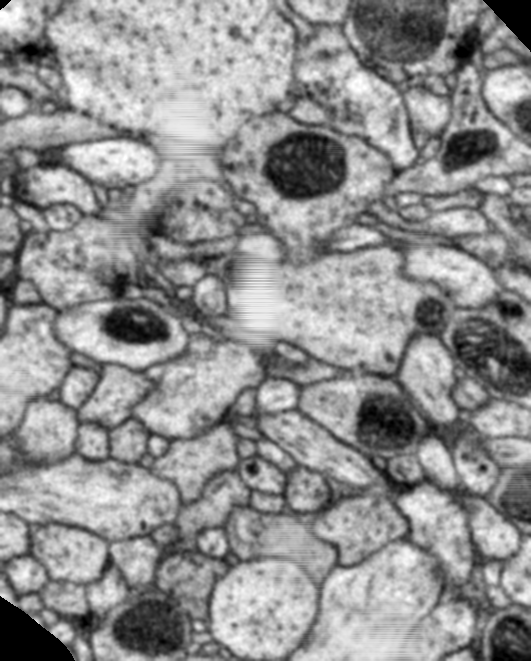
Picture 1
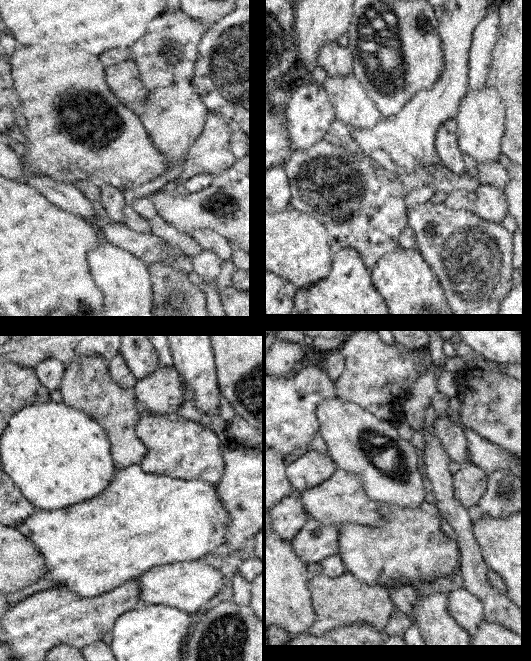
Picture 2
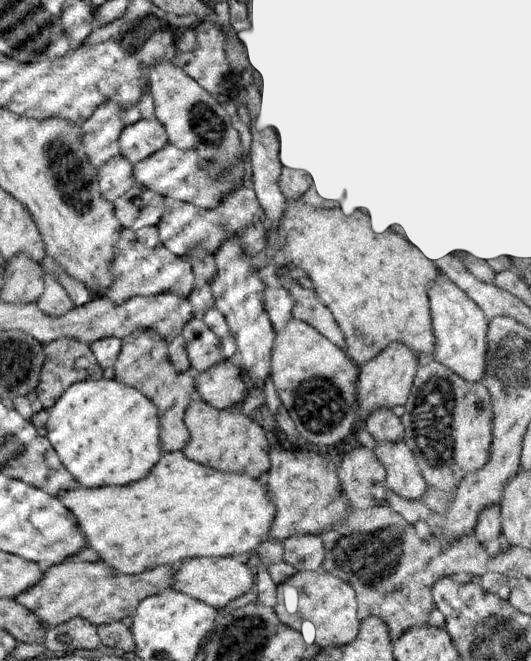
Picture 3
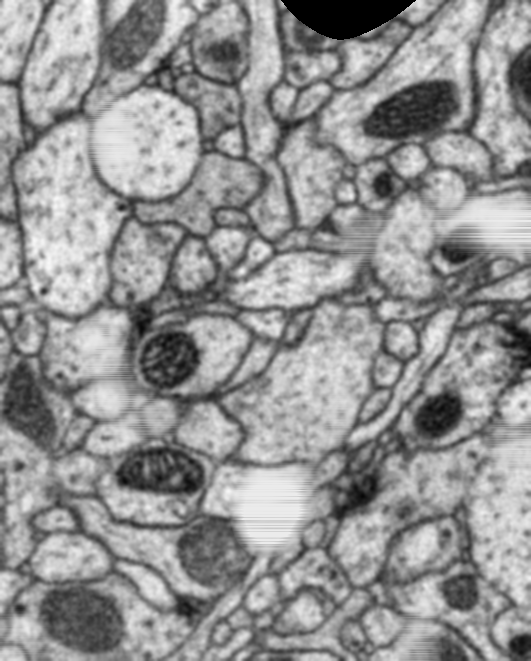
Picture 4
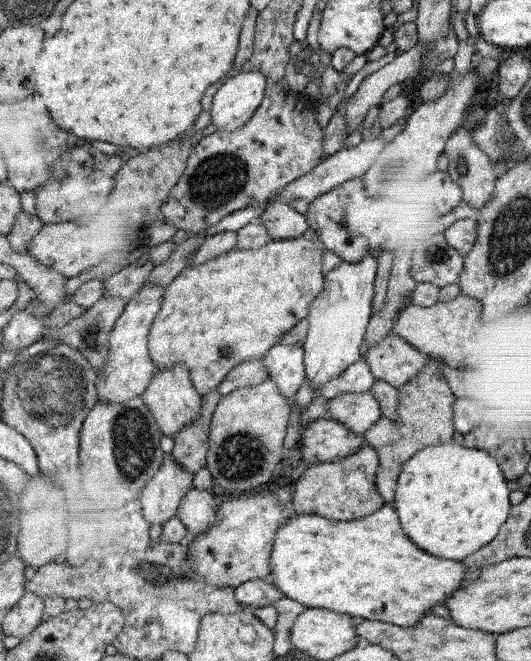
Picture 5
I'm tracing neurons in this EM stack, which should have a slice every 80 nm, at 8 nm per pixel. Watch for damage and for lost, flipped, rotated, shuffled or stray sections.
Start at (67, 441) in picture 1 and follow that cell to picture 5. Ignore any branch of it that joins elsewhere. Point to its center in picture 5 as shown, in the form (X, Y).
(466, 165)

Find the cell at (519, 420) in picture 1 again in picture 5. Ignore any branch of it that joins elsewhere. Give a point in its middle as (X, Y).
(159, 499)

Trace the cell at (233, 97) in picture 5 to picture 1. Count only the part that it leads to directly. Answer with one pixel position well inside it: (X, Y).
(115, 163)

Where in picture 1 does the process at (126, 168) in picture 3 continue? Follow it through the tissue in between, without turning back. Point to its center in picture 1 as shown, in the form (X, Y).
(93, 441)

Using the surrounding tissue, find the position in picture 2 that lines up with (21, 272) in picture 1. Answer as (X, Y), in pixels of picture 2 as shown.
(336, 349)

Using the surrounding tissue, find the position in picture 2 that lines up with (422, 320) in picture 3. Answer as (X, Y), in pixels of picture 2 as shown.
(80, 276)

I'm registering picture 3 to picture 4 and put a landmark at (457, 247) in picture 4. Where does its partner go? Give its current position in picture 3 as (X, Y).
(204, 123)

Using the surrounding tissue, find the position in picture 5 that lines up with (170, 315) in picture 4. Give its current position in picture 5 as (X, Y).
(289, 457)

